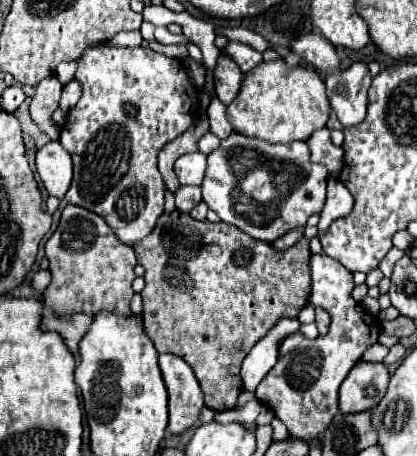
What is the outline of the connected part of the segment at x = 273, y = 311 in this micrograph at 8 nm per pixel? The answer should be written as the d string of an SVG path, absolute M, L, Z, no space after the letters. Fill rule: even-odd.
M172 211L170 215L162 215L154 227L154 231L134 247L136 255L138 255L138 263L144 265L146 273L146 287L140 293L144 299L144 331L146 335L152 339L154 347L162 353L172 353L182 357L196 373L196 379L200 381L200 387L204 391L206 397L206 405L214 411L226 411L226 409L234 409L238 395L242 393L242 377L240 377L240 365L244 361L244 357L248 355L248 351L282 319L282 317L296 317L300 313L302 307L308 305L308 295L310 295L310 243L308 239L300 239L294 247L290 247L288 251L274 251L270 247L270 243L260 243L256 239L250 239L250 235L238 231L238 227L230 227L228 223L210 223L210 221L196 221L190 215L184 215L182 211Z

